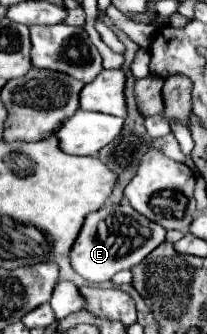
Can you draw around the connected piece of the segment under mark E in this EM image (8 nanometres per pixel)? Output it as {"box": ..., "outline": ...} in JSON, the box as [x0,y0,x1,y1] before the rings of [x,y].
{"box":[69,200,165,284],"outline":[[[123,200],[123,204],[103,206],[87,216],[69,258],[75,272],[79,272],[87,282],[101,284],[111,280],[117,272],[137,266],[161,242],[165,242],[165,230],[159,224],[143,218],[143,214],[135,212],[131,204]]]}

